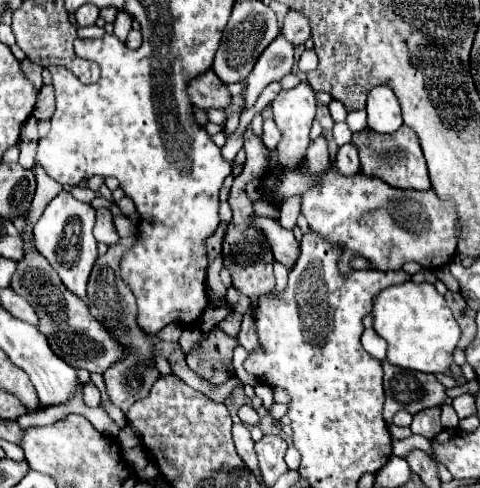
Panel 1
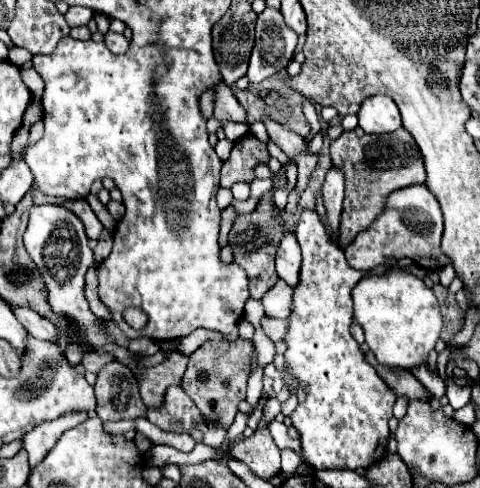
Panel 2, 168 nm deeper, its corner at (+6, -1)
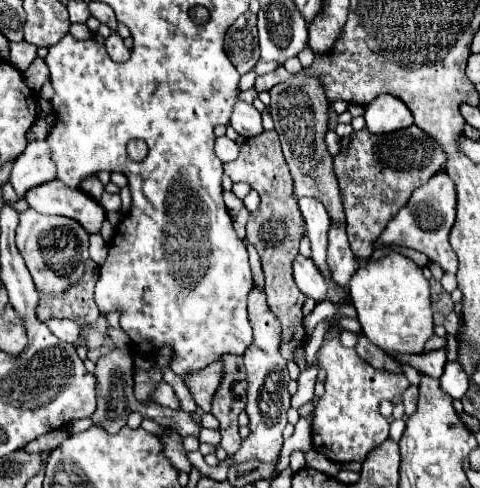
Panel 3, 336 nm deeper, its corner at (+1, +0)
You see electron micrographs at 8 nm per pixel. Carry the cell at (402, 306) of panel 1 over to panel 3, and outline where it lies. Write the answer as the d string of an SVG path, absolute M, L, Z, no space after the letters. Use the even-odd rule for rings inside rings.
M389 252L357 270L349 286L351 302L359 314L365 336L381 350L421 354L427 338L433 336L429 282L421 268L399 252Z

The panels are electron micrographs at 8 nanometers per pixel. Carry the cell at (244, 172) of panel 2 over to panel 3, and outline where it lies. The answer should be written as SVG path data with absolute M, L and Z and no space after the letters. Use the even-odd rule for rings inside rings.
M275 130L263 132L261 136L249 138L245 146L239 150L237 160L225 164L225 172L233 182L245 180L251 184L253 190L261 196L261 206L257 212L249 216L247 222L247 240L257 248L265 272L265 294L269 300L271 310L277 314L283 326L283 342L281 354L291 362L293 352L307 342L307 332L303 328L303 302L307 300L305 294L299 292L293 280L293 260L299 254L299 242L305 236L303 216L297 206L297 198L293 194L293 178L289 174L289 166L283 160L279 136Z

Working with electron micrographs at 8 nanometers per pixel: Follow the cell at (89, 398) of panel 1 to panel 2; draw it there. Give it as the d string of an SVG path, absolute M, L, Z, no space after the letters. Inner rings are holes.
M72 411L72 413L64 413L60 415L56 421L44 421L40 425L36 425L30 433L24 435L24 449L30 455L30 465L38 465L38 461L44 459L44 453L48 453L48 449L60 439L60 435L70 429L80 425L84 419L88 419L86 413L82 411Z

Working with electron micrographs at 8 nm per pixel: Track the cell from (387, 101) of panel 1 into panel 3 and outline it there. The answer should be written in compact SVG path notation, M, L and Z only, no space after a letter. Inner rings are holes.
M379 94L371 104L365 106L364 119L373 134L395 132L413 124L411 110L391 94Z

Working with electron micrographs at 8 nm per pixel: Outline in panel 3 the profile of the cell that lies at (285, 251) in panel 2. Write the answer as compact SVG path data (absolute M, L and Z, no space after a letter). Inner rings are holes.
M297 256L297 260L293 262L293 276L295 276L295 282L297 282L299 290L307 298L313 298L315 302L325 300L327 282L325 282L323 274L319 272L319 268L313 264L313 260Z

